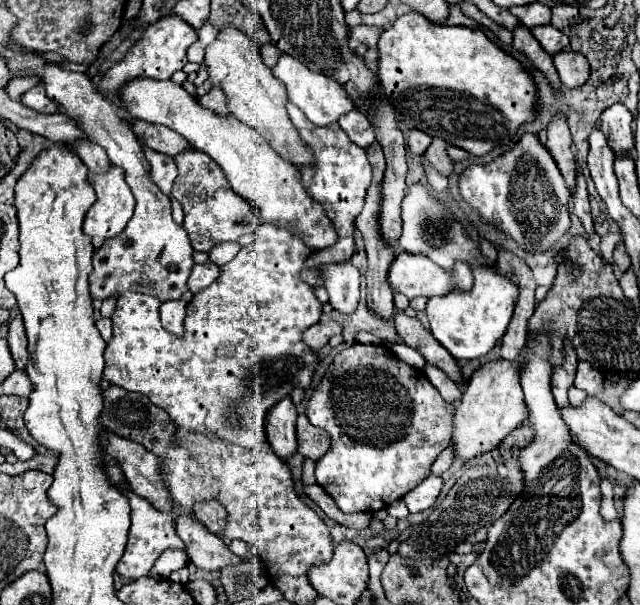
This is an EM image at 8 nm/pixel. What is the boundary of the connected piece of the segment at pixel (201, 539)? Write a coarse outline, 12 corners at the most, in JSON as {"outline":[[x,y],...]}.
{"outline":[[178,516],[176,528],[190,562],[220,570],[244,562],[196,516]]}

